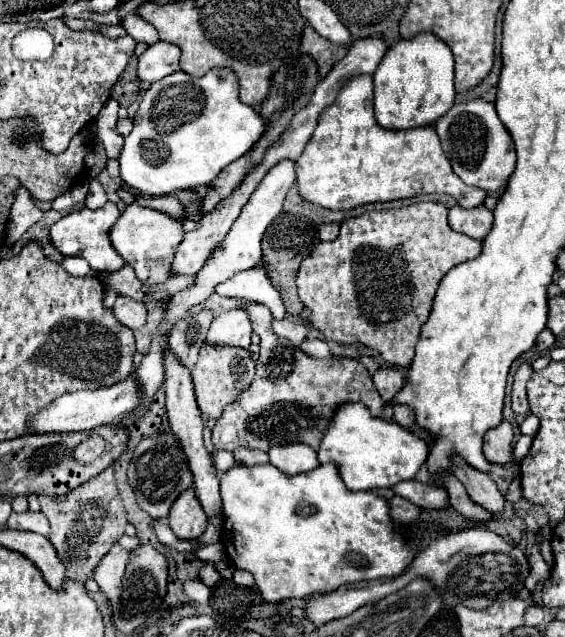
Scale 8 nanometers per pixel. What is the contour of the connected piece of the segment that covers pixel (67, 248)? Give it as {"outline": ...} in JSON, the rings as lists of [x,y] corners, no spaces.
{"outline":[[[107,202],[97,210],[89,210],[89,208],[75,210],[75,212],[67,214],[67,216],[59,218],[51,226],[49,236],[51,236],[53,246],[63,256],[81,256],[81,258],[85,258],[89,262],[89,266],[95,272],[115,272],[115,270],[125,266],[125,260],[115,252],[115,248],[111,244],[111,238],[109,238],[109,232],[113,228],[113,224],[119,220],[119,216],[121,216],[121,210],[113,202]]]}

